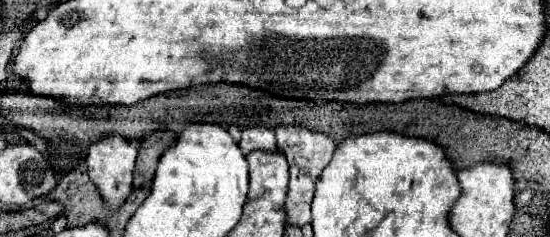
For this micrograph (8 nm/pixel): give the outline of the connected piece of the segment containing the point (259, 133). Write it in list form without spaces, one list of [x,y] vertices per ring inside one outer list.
[[[251,126],[241,130],[243,140],[239,144],[243,154],[251,154],[255,150],[265,150],[265,152],[279,152],[277,148],[277,138],[273,130],[267,130],[263,126]]]

